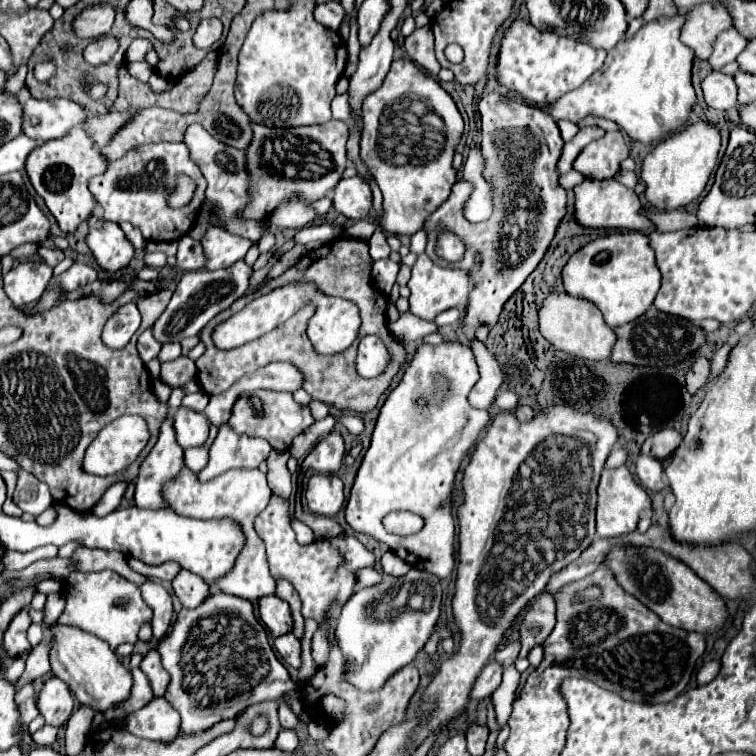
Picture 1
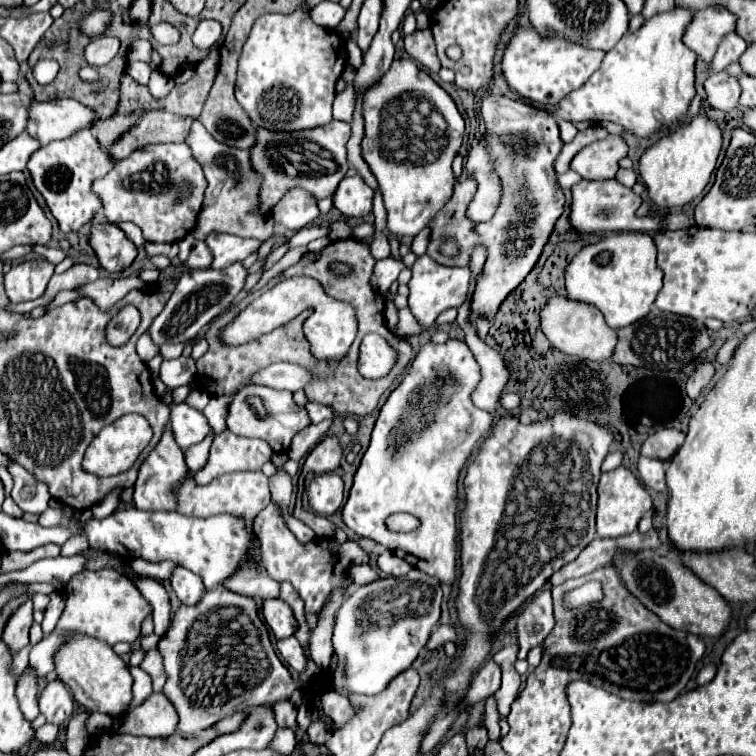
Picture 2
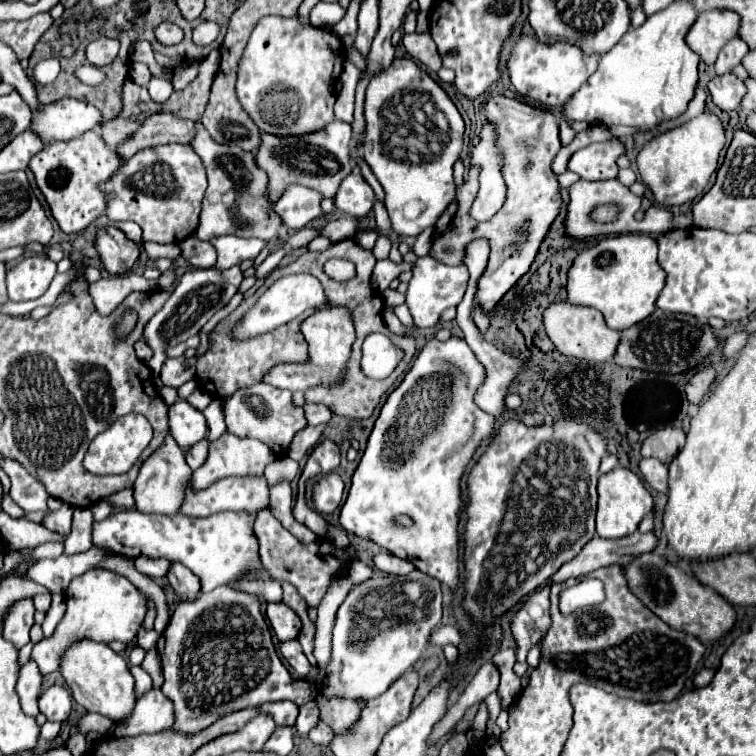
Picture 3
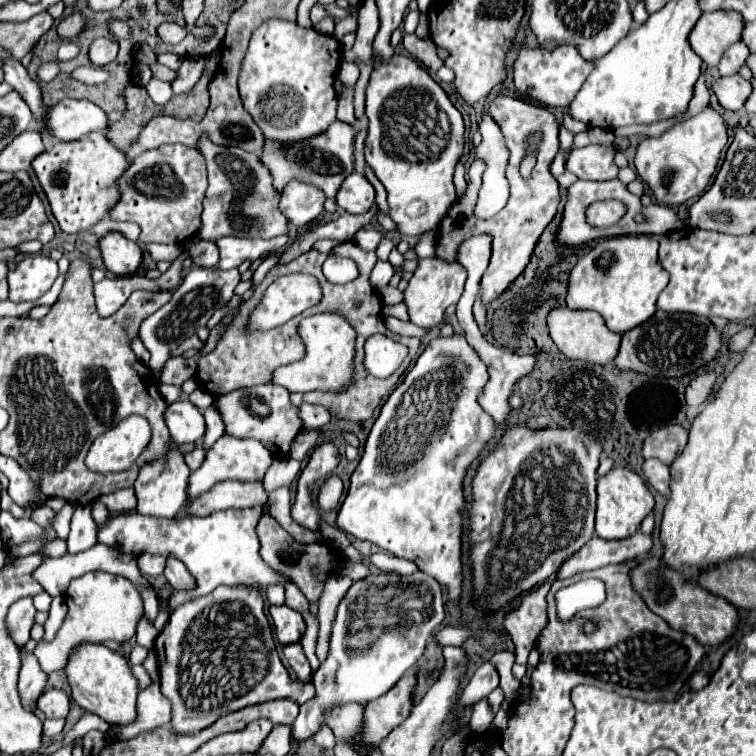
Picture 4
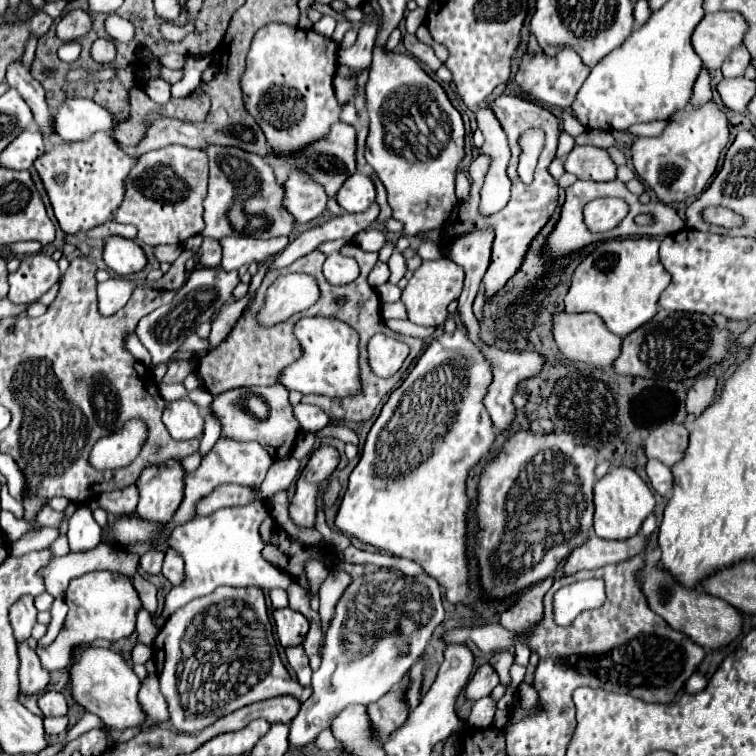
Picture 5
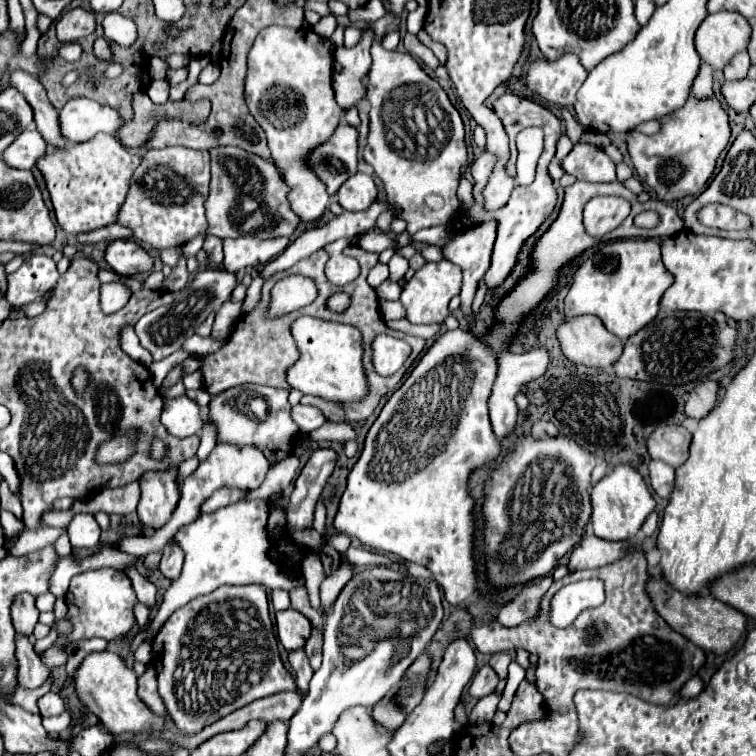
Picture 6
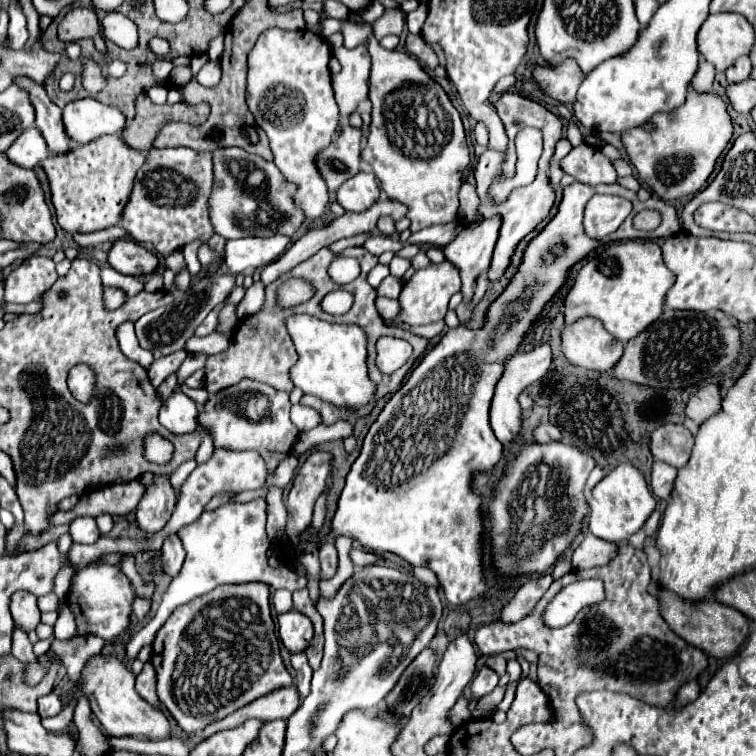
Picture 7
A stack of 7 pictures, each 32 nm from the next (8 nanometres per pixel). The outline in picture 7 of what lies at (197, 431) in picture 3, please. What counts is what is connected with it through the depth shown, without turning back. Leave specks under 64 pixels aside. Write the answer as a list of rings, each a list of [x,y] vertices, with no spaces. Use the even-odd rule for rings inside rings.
[[[174,392],[168,400],[162,402],[160,408],[160,424],[172,434],[196,432],[196,416],[198,416],[196,402],[182,392]]]

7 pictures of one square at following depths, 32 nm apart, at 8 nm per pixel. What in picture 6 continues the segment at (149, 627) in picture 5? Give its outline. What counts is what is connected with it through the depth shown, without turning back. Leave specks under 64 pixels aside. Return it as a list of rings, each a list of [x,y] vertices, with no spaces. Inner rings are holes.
[[[136,602],[134,616],[136,616],[136,622],[138,622],[140,628],[146,628],[148,626],[148,612],[150,612],[150,608],[144,602]]]

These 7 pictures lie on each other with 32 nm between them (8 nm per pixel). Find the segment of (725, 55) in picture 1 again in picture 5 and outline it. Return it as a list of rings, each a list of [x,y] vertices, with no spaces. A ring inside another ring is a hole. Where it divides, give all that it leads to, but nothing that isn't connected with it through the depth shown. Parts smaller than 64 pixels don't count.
[[[736,48],[736,52],[732,52],[732,56],[722,64],[722,74],[724,78],[738,78],[744,76],[744,70],[750,64],[750,56],[746,48]]]

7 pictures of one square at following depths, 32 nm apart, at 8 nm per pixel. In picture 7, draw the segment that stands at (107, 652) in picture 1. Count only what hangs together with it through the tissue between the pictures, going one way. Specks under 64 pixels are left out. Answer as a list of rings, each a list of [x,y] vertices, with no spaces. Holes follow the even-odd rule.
[[[94,656],[82,672],[82,692],[90,698],[92,714],[108,736],[144,736],[148,740],[166,740],[172,736],[168,718],[148,704],[134,690],[134,674],[114,656]]]

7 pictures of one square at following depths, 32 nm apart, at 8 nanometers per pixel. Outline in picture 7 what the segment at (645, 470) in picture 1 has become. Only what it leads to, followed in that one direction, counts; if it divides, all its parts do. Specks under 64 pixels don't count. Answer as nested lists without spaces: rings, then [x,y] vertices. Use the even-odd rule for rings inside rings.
[[[654,462],[654,466],[652,466],[652,480],[650,480],[652,492],[658,498],[662,498],[662,500],[670,500],[670,494],[674,490],[676,474],[678,474],[678,470],[668,466],[666,462]]]

